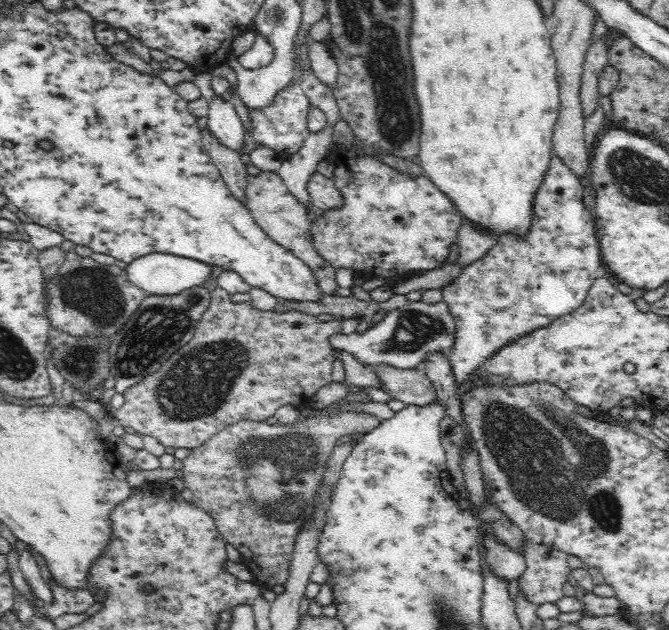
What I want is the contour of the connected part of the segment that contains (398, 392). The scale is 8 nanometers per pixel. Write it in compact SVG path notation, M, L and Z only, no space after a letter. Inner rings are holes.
M390 366L373 368L384 385L384 390L393 399L400 398L405 403L427 405L434 402L434 388L426 376L414 373L412 368L398 369Z

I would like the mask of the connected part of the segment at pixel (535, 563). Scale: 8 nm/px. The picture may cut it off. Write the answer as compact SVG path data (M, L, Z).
M527 541L524 544L524 570L517 576L519 585L528 599L540 601L558 600L570 588L566 554L548 545Z

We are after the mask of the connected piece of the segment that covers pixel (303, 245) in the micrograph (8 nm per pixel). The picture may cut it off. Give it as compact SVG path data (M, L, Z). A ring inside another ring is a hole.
M261 170L259 174L248 173L244 176L244 180L246 180L246 186L243 188L245 196L243 206L249 211L249 215L253 217L258 228L314 270L318 286L323 293L334 292L334 288L337 286L334 281L336 269L324 268L323 260L317 258L316 253L311 250L309 242L305 242L303 239L303 208L301 208L298 198L288 191L274 171Z

